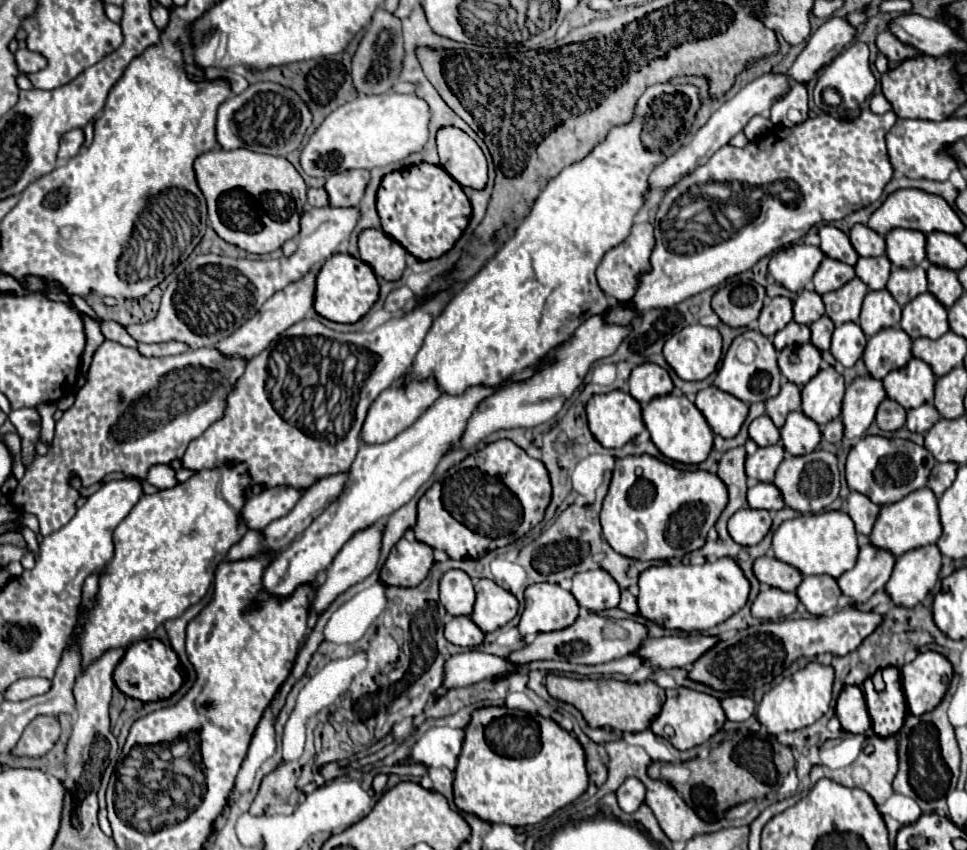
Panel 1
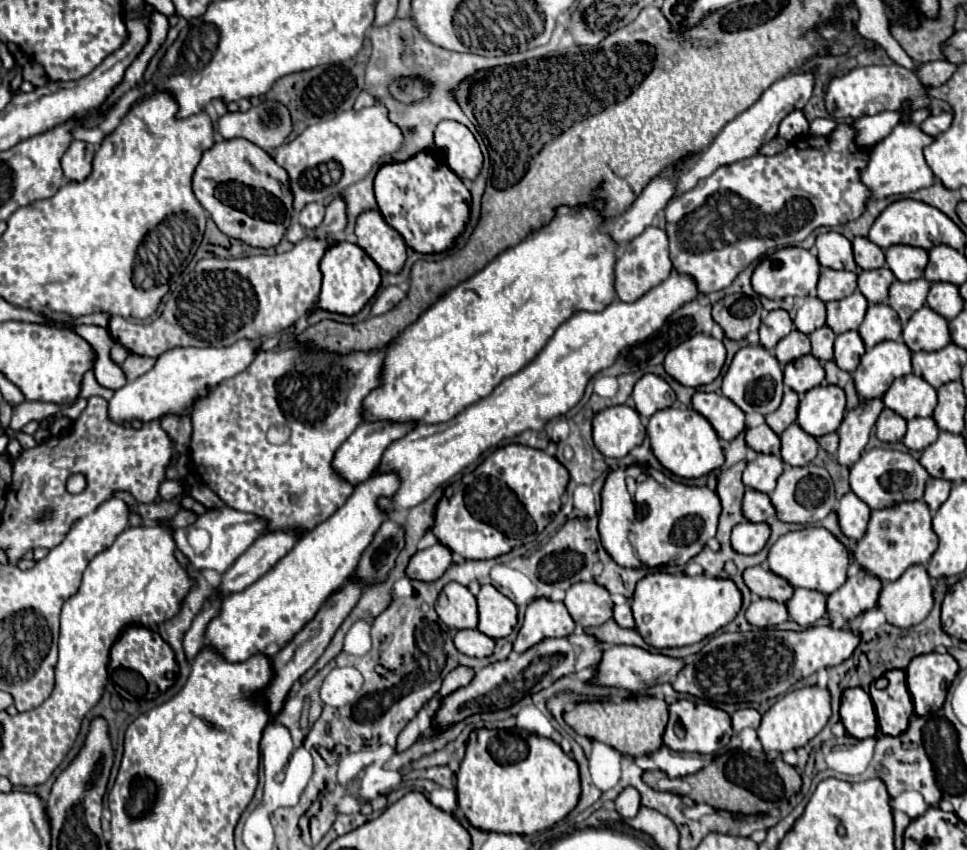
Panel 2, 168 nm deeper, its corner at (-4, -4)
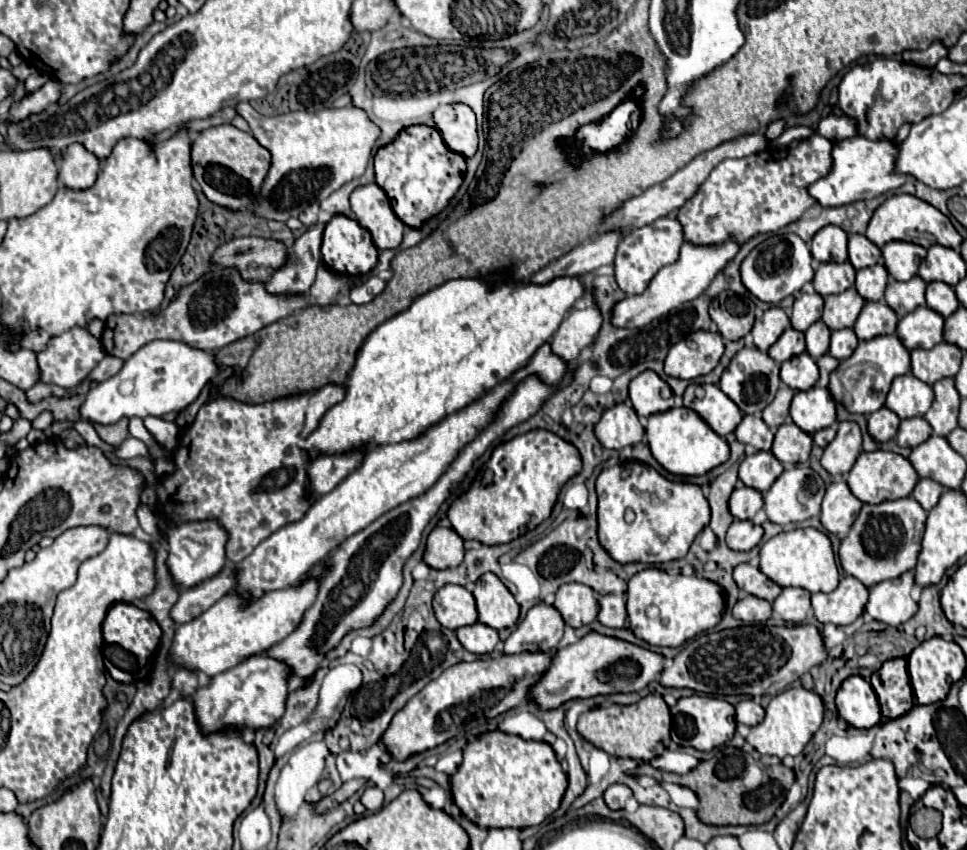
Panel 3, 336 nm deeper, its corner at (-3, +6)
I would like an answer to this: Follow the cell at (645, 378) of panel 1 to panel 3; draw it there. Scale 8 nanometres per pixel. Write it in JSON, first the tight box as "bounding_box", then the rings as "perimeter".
{"bounding_box":[629,370,673,416],"perimeter":[[[645,370],[633,378],[629,384],[629,398],[639,416],[649,416],[673,408],[673,390],[653,370]]]}

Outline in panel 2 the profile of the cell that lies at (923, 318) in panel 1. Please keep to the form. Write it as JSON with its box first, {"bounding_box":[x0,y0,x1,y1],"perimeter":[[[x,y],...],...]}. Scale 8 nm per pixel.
{"bounding_box":[904,308,950,352],"perimeter":[[[920,308],[904,326],[904,344],[912,352],[936,352],[950,344],[948,322],[932,308]]]}

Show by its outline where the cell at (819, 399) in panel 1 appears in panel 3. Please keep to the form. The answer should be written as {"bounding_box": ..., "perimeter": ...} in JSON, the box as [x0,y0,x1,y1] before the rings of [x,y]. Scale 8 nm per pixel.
{"bounding_box":[791,386,837,434],"perimeter":[[[813,386],[809,390],[799,390],[791,402],[791,418],[801,430],[809,434],[833,426],[837,422],[837,414],[829,388]]]}

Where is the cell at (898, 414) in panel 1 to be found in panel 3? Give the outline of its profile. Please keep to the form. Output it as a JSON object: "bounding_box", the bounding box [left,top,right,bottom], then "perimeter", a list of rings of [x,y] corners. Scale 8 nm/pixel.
{"bounding_box":[867,406,899,442],"perimeter":[[[883,406],[881,410],[869,414],[869,424],[867,424],[869,434],[879,440],[879,442],[887,442],[891,440],[897,430],[899,430],[899,416],[895,412],[891,412],[887,406]]]}

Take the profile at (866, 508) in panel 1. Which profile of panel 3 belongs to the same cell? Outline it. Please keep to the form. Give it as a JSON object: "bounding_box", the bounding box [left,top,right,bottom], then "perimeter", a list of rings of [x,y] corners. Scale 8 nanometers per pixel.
{"bounding_box":[821,482,863,538],"perimeter":[[[831,482],[821,504],[821,524],[827,528],[827,532],[843,538],[849,534],[849,526],[853,526],[857,520],[861,506],[863,502],[849,490],[847,482]]]}

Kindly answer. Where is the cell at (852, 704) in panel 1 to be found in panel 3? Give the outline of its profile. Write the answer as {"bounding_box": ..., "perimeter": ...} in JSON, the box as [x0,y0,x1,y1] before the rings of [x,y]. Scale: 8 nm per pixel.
{"bounding_box":[837,676,881,728],"perimeter":[[[849,676],[841,684],[837,692],[837,712],[855,728],[871,728],[881,720],[877,694],[861,676]]]}

